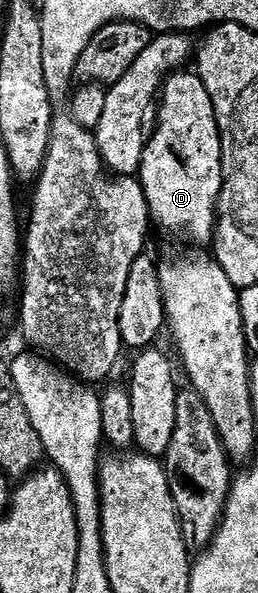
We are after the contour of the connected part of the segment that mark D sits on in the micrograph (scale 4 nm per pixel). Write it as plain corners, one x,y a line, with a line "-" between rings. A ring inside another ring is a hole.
172,72
163,83
161,100
157,105
159,126
156,127
155,133
153,129
147,138
137,180
143,184
152,222
183,241
191,241
187,243
203,247
206,246
206,241
208,244
215,235
215,218
223,186
223,144
215,118
213,99
209,99
209,91
205,91
205,83
200,79
198,72
187,72

